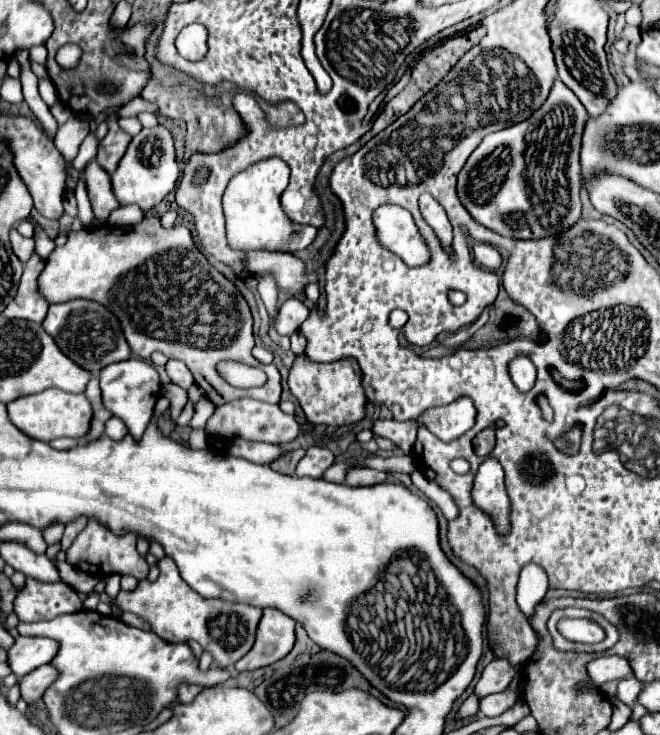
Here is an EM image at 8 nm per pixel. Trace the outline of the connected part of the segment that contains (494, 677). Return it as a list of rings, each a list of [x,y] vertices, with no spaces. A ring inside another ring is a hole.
[[[493,659],[483,669],[483,675],[475,685],[475,695],[481,699],[491,693],[501,693],[507,689],[513,677],[515,677],[515,667],[507,659]]]

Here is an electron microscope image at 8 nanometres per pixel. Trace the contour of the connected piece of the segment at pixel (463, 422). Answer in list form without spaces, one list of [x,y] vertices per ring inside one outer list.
[[[459,397],[451,405],[429,409],[421,421],[441,441],[455,441],[475,425],[476,409],[468,397]]]

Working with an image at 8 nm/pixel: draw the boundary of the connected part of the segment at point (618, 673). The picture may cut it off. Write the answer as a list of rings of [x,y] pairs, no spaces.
[[[603,655],[603,657],[597,657],[597,659],[591,659],[587,663],[587,673],[589,673],[589,679],[595,683],[595,685],[601,685],[605,681],[611,681],[611,679],[623,679],[627,675],[631,675],[631,667],[629,667],[629,661],[625,661],[623,657],[617,657],[617,655]]]

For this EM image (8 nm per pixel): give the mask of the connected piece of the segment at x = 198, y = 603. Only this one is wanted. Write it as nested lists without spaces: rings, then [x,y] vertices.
[[[163,557],[159,561],[159,571],[161,573],[155,583],[143,579],[139,581],[135,591],[119,591],[115,603],[121,607],[121,611],[131,611],[147,621],[151,625],[151,631],[167,643],[185,643],[189,639],[197,641],[207,653],[211,653],[213,661],[221,669],[239,661],[253,647],[257,623],[261,619],[259,607],[201,597],[189,585],[185,585],[171,557]]]

